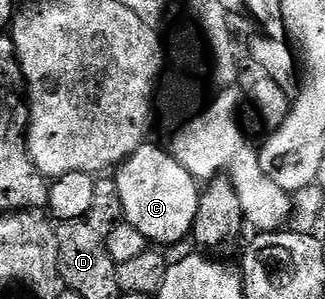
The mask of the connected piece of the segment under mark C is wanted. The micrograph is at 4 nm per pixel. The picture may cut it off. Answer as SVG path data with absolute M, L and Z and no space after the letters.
M146 142L142 144L141 147L133 151L126 160L121 161L119 167L116 169L115 172L115 179L117 181L119 198L122 200L124 223L130 224L131 226L135 226L135 230L139 230L139 234L143 234L145 236L146 241L153 243L154 240L154 242L157 244L177 244L180 242L181 239L184 238L184 236L186 238L190 235L190 233L192 233L193 223L195 222L196 210L198 210L199 208L199 200L201 198L199 184L198 181L194 179L193 175L179 164L179 162L176 160L176 158L174 158L174 156L169 150L166 150L164 147L162 147L162 149L156 148L156 146L153 145L153 142Z

